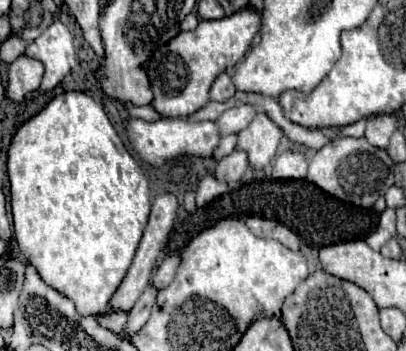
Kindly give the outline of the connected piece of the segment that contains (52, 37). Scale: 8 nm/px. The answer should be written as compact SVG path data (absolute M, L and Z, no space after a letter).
M54 20L46 32L42 32L24 52L30 58L36 58L44 64L44 80L36 92L30 92L26 98L34 98L40 92L52 90L64 74L70 72L72 60L74 60L74 44L72 44L72 34L68 28L60 22Z

